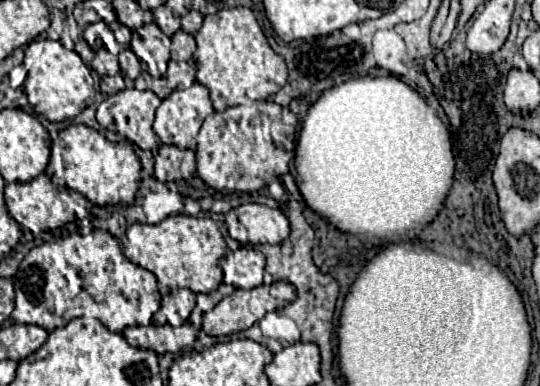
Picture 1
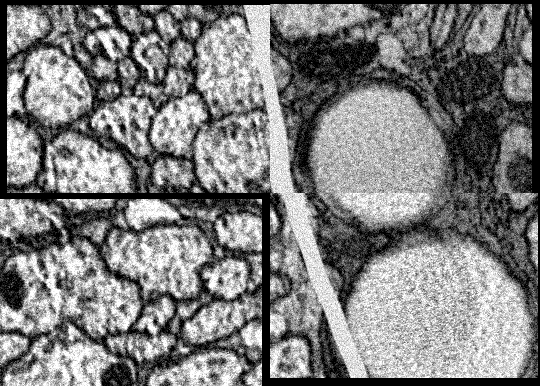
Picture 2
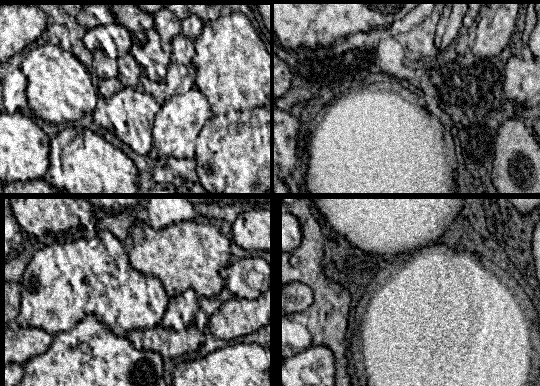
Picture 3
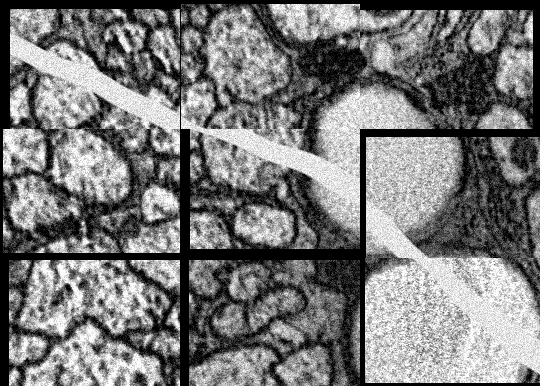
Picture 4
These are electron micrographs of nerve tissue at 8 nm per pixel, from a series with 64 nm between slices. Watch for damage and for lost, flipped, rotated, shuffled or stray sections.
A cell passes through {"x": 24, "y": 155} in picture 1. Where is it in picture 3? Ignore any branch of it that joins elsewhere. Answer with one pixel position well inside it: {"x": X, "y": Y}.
{"x": 9, "y": 147}

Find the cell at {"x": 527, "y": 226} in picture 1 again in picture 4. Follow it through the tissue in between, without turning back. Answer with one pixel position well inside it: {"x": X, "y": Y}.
{"x": 519, "y": 142}

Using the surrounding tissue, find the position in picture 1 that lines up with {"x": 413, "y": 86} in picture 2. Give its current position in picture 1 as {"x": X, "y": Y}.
{"x": 411, "y": 86}

